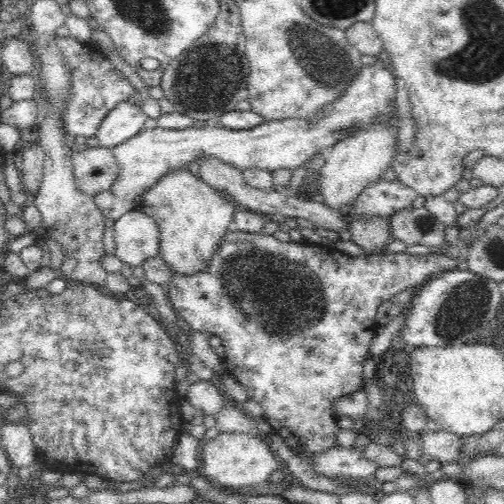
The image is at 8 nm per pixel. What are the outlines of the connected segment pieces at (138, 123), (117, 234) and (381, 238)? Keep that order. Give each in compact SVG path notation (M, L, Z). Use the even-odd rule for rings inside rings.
M131 100L118 104L110 110L98 127L95 134L98 146L114 149L144 129L146 119L146 113Z
M134 209L114 222L115 256L122 264L141 265L159 254L159 228L147 214Z
M364 217L349 221L347 234L362 250L365 256L385 251L392 240L390 223L384 217Z

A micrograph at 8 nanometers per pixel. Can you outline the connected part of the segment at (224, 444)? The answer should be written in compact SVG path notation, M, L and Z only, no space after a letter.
M220 432L212 440L200 444L198 453L199 472L211 484L223 490L238 491L266 482L274 470L280 468L281 461L265 441L251 434Z

